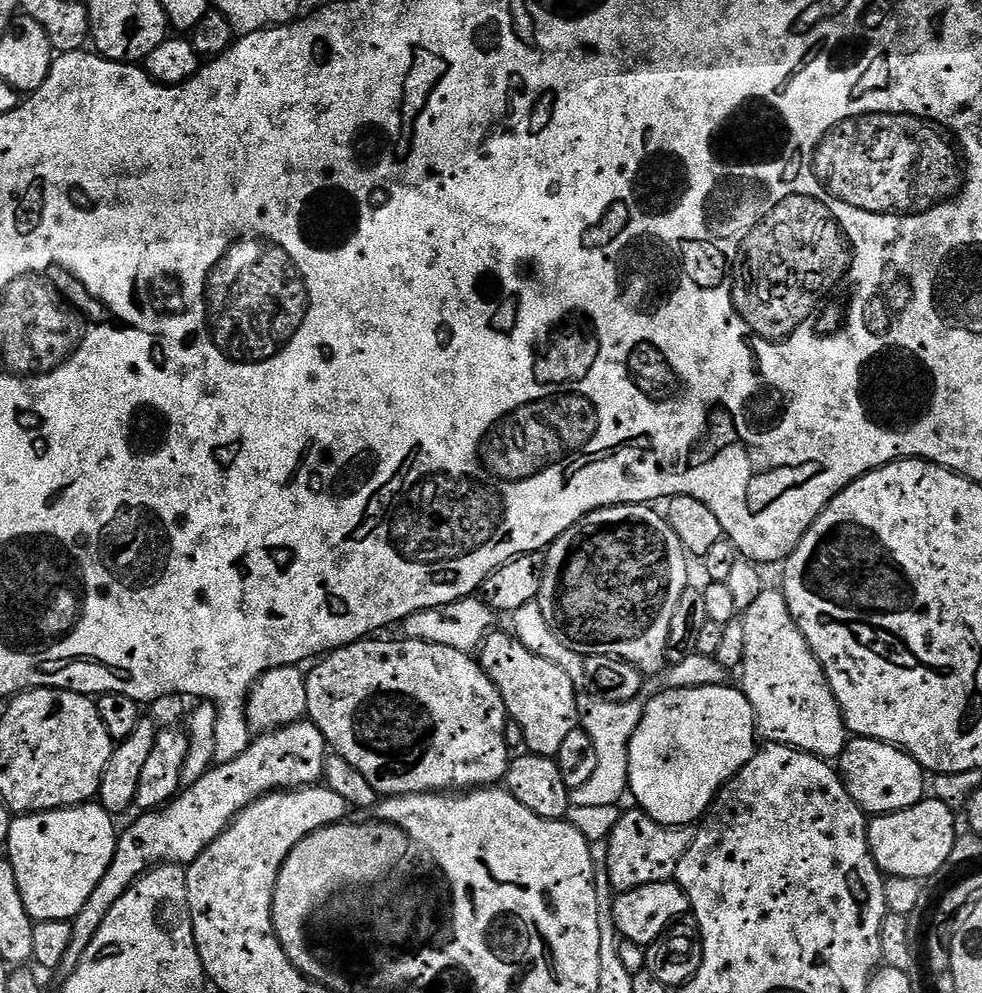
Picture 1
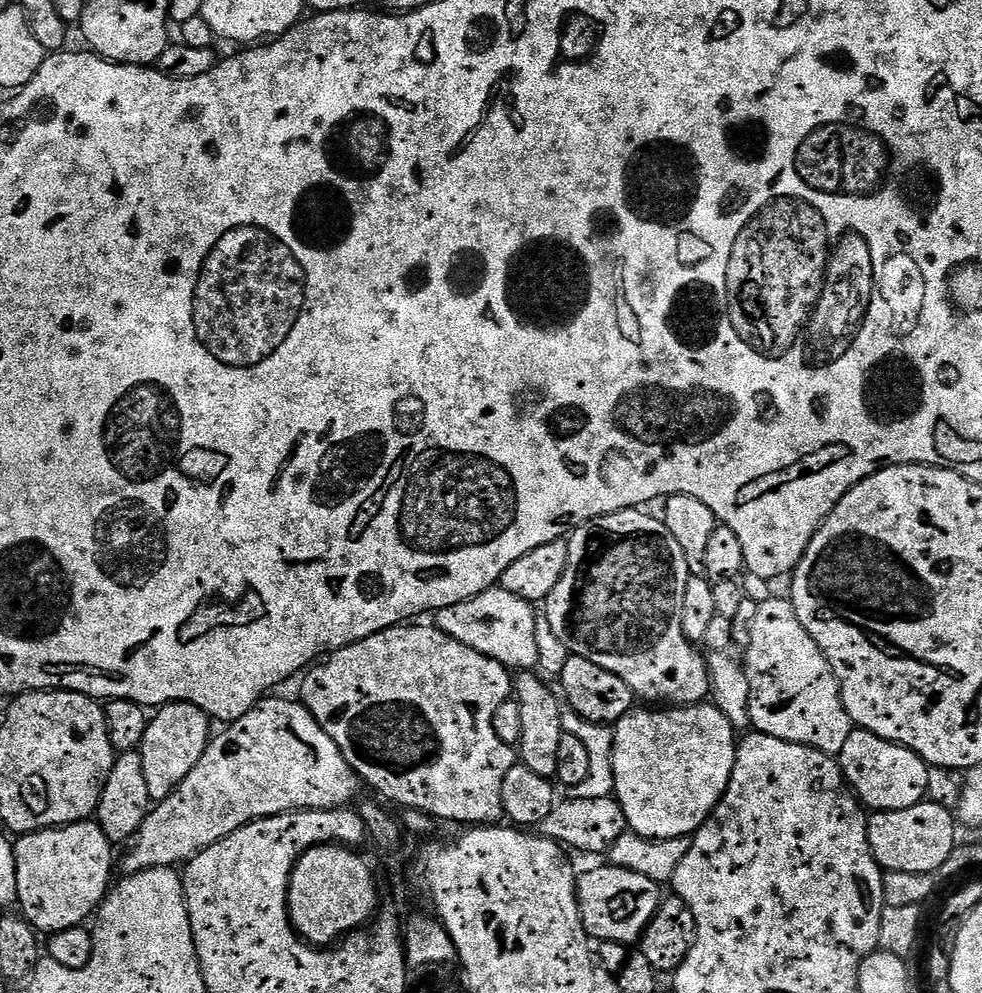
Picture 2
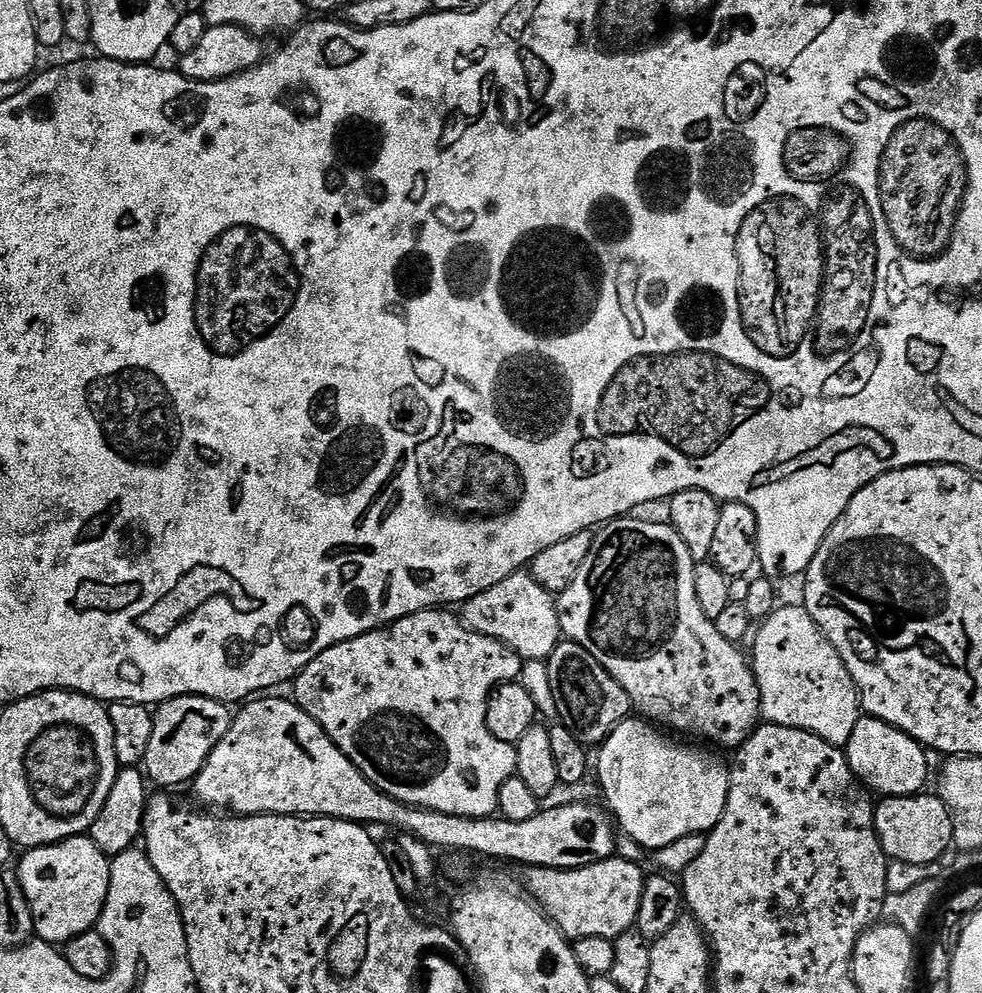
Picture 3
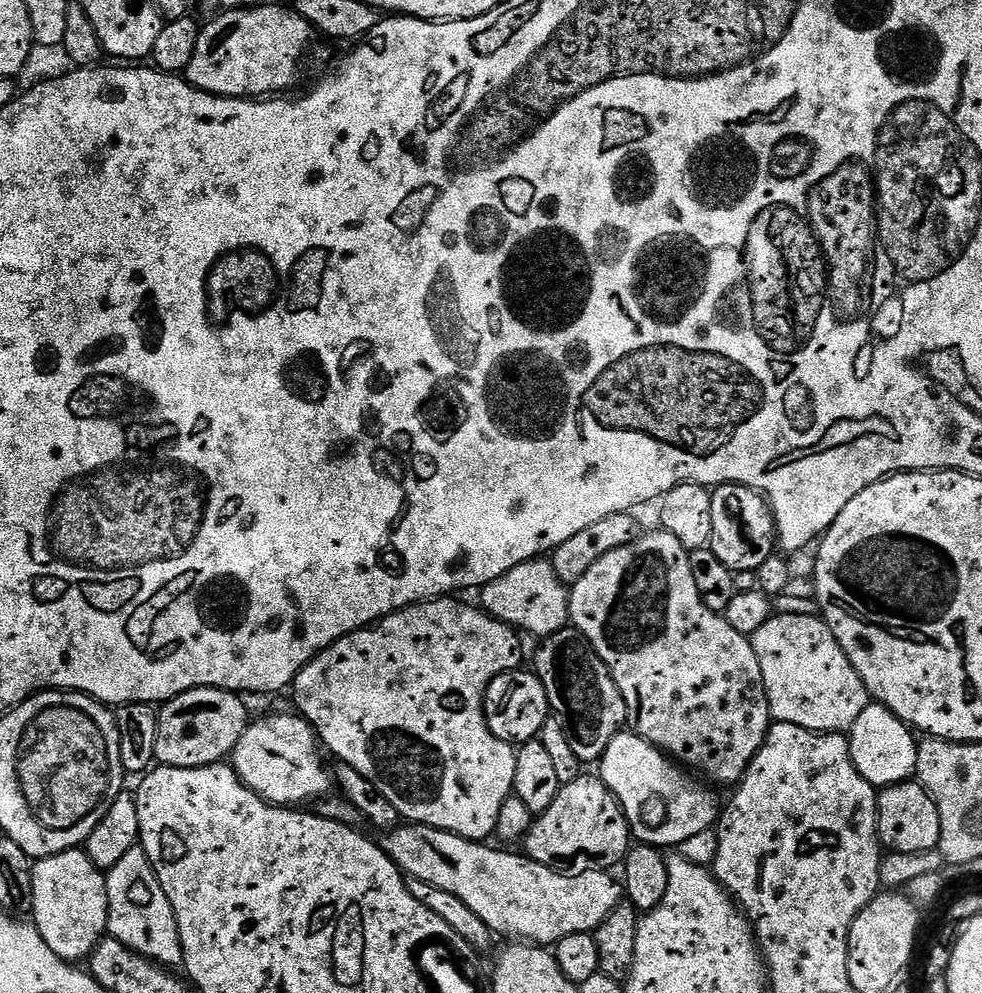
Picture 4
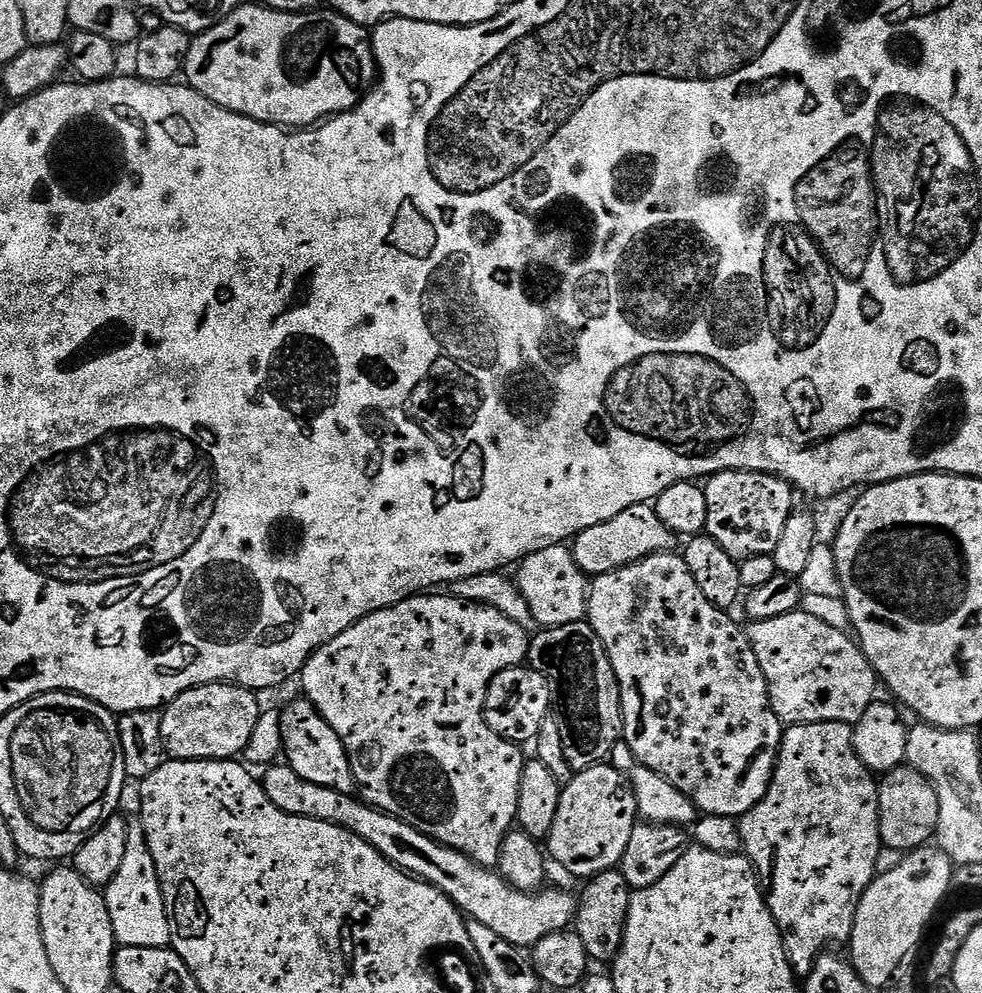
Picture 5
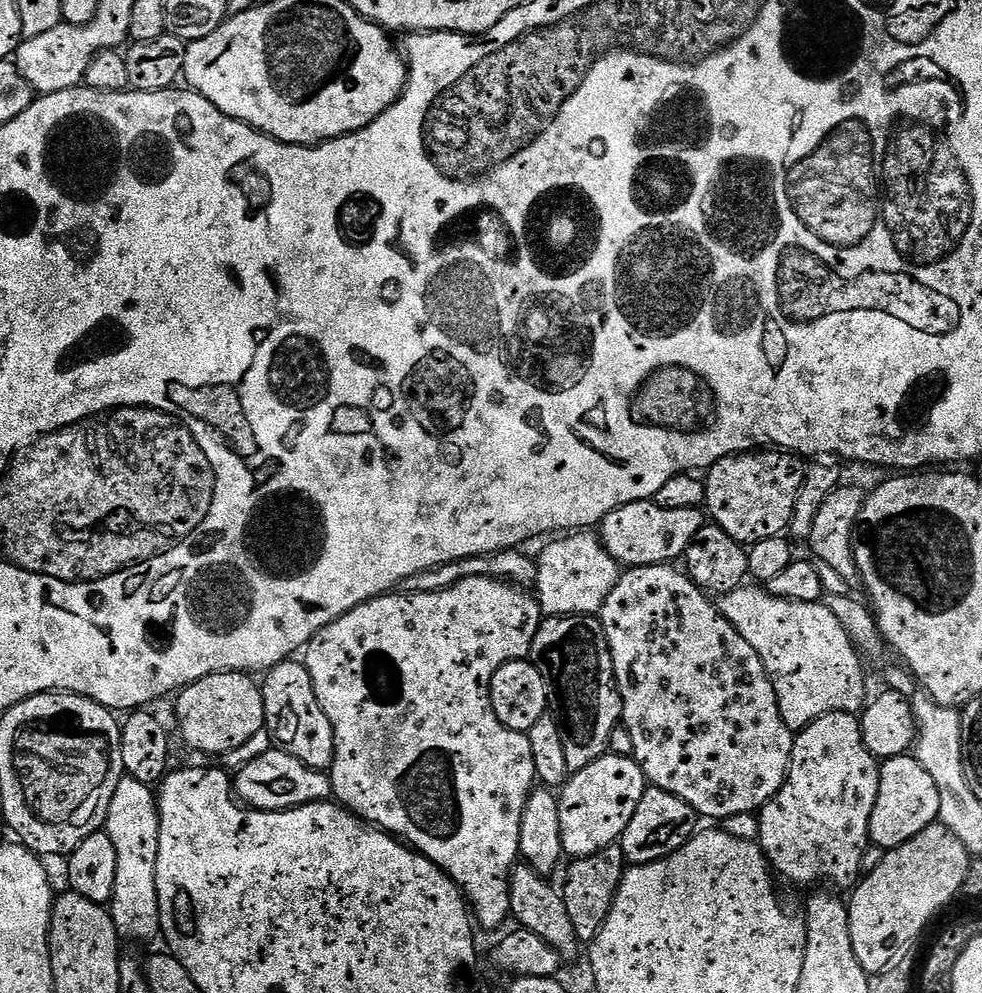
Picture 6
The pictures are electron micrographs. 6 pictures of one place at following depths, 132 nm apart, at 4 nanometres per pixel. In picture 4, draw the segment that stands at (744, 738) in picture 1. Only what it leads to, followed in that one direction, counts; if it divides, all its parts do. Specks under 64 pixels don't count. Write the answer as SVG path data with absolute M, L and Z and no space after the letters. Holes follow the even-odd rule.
M621 730L612 739L610 746L606 746L598 767L600 779L612 791L628 819L629 833L639 843L651 844L653 848L661 850L672 850L668 848L675 844L676 847L683 846L692 835L717 827L722 804L716 801L715 794L711 792L713 789L703 788L695 775L689 774L635 732Z

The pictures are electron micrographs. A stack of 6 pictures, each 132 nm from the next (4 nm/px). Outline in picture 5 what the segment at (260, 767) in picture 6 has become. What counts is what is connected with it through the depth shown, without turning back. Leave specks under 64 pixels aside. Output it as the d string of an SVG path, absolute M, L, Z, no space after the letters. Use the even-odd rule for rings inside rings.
M277 762L265 772L268 773L262 776L262 783L274 806L278 806L286 814L314 818L348 828L409 876L425 880L440 892L446 893L465 917L482 922L482 926L490 926L490 930L494 930L494 934L498 934L498 938L506 942L531 946L546 938L546 934L565 931L575 921L578 903L575 895L571 896L570 893L551 886L533 893L518 890L499 871L475 864L466 854L438 843L381 808L373 808L355 795L339 792L330 786L306 782L306 778L298 778L298 774L294 774L287 763Z

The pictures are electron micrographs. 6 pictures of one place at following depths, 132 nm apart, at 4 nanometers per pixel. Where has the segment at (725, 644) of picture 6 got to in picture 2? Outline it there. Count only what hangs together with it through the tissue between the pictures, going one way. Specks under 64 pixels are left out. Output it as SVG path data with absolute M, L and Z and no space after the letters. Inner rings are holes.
M625 508L623 512L611 512L605 516L599 516L572 529L567 537L566 570L562 574L562 578L558 578L558 586L554 586L554 590L547 598L546 615L554 634L558 634L562 646L566 646L571 655L586 658L590 662L594 662L594 666L602 666L602 670L610 670L610 674L622 678L622 682L626 682L626 686L630 686L633 697L640 699L641 696L644 699L641 701L651 702L656 706L703 704L709 699L712 686L711 678L708 676L708 661L703 655L700 657L701 649L693 641L686 638L680 621L680 594L686 590L686 582L690 575L686 566L686 558L682 554L678 542L674 542L670 530L666 530L663 519L656 517L655 520L654 517L647 516L644 512L647 511Z

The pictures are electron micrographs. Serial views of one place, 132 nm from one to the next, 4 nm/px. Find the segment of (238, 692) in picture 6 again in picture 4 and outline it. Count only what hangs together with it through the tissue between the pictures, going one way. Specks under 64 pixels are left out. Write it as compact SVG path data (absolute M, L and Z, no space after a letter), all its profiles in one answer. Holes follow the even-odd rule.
M191 688L189 692L167 701L156 718L158 738L154 742L155 763L165 768L197 768L227 761L234 746L238 746L238 738L242 738L250 723L248 708L240 700L243 699L237 693L227 692L225 688Z

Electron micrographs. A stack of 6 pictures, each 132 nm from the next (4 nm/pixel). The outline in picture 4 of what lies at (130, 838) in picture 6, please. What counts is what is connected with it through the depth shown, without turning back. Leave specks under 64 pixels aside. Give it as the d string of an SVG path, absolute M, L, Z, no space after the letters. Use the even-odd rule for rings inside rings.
M131 848L119 860L118 866L107 869L106 879L109 897L120 896L120 941L130 950L163 964L169 970L179 969L184 962L184 951L178 922L143 848Z

